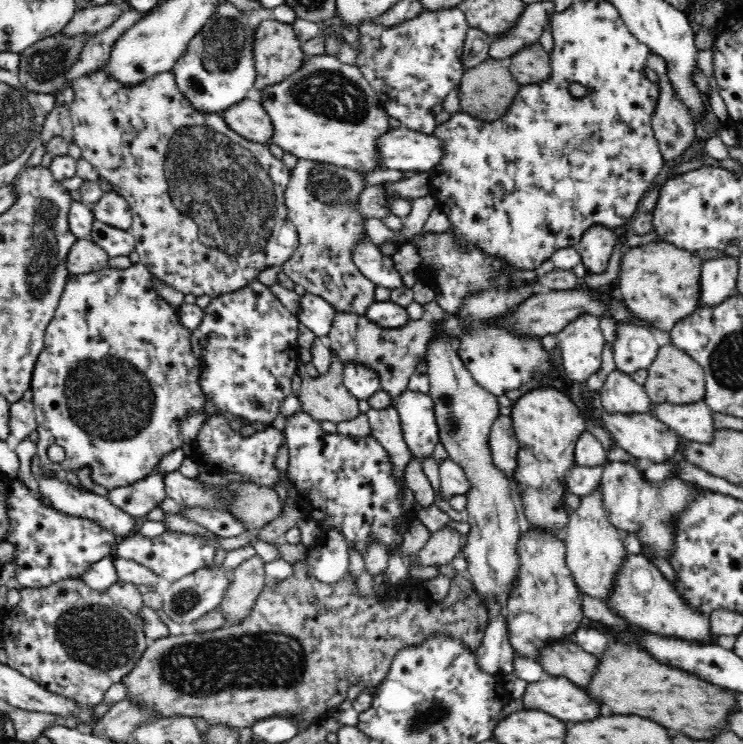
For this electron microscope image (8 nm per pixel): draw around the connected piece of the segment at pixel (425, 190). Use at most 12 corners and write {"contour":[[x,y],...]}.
{"contour":[[430,174],[383,184],[392,215],[410,214],[414,198],[430,196]]}

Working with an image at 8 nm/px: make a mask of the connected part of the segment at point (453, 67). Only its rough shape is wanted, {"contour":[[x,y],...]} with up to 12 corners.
{"contour":[[458,7],[362,21],[355,65],[389,116],[432,134],[459,84]]}

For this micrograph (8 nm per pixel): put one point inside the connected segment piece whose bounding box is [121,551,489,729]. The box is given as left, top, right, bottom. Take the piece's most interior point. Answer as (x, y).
(304, 643)

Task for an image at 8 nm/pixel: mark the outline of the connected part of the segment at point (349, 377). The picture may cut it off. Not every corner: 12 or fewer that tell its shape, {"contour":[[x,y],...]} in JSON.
{"contour":[[344,364],[342,380],[358,400],[381,389],[378,373]]}

